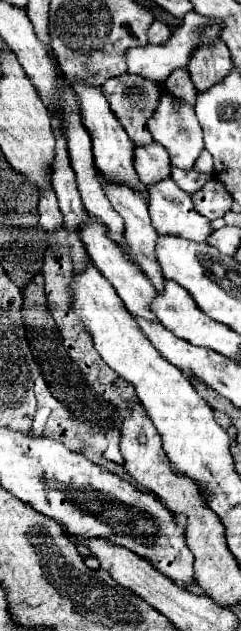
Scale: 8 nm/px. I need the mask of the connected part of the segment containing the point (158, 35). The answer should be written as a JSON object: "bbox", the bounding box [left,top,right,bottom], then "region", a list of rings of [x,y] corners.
{"bbox":[147,20,171,44],"region":[[[155,20],[155,22],[151,24],[151,28],[147,30],[147,40],[149,40],[151,44],[163,44],[169,36],[171,36],[171,30],[169,30],[163,22],[159,22],[159,20]]]}

